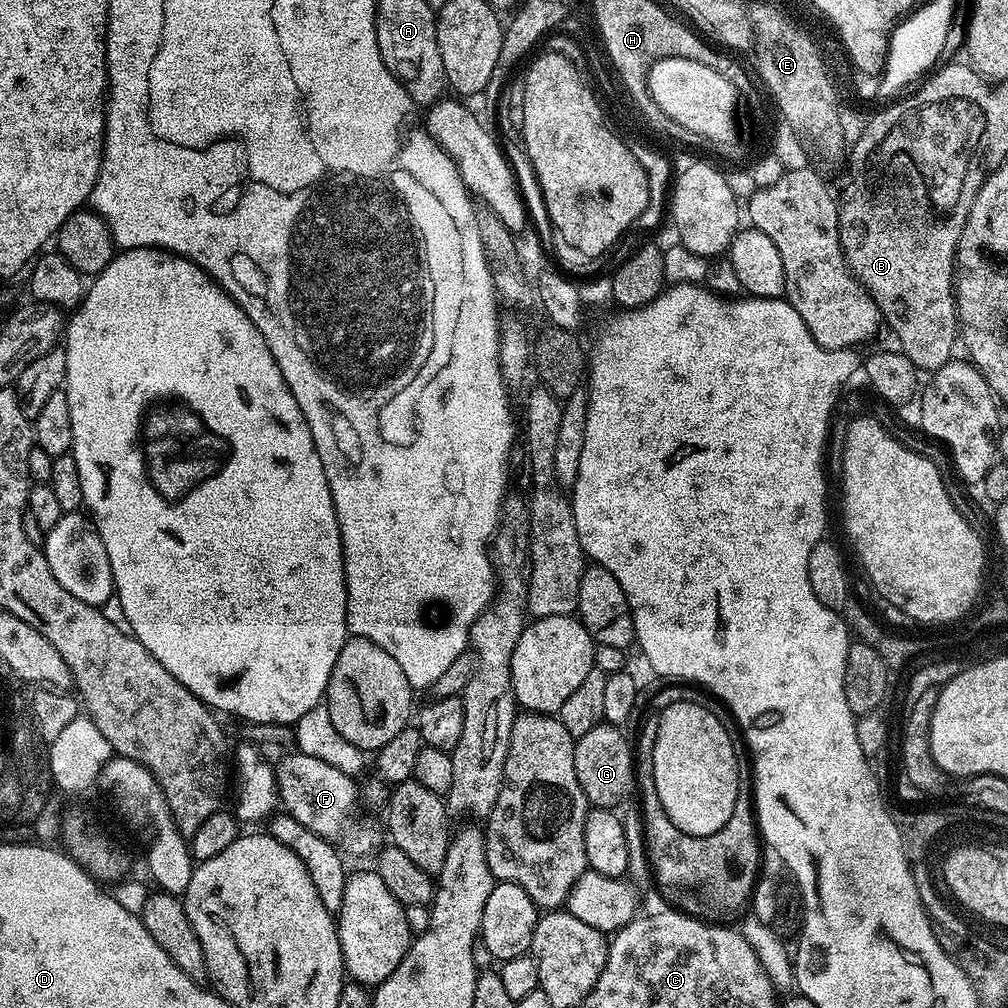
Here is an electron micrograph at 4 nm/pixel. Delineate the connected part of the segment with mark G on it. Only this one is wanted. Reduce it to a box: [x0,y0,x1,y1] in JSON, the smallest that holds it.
[574,722,634,808]

